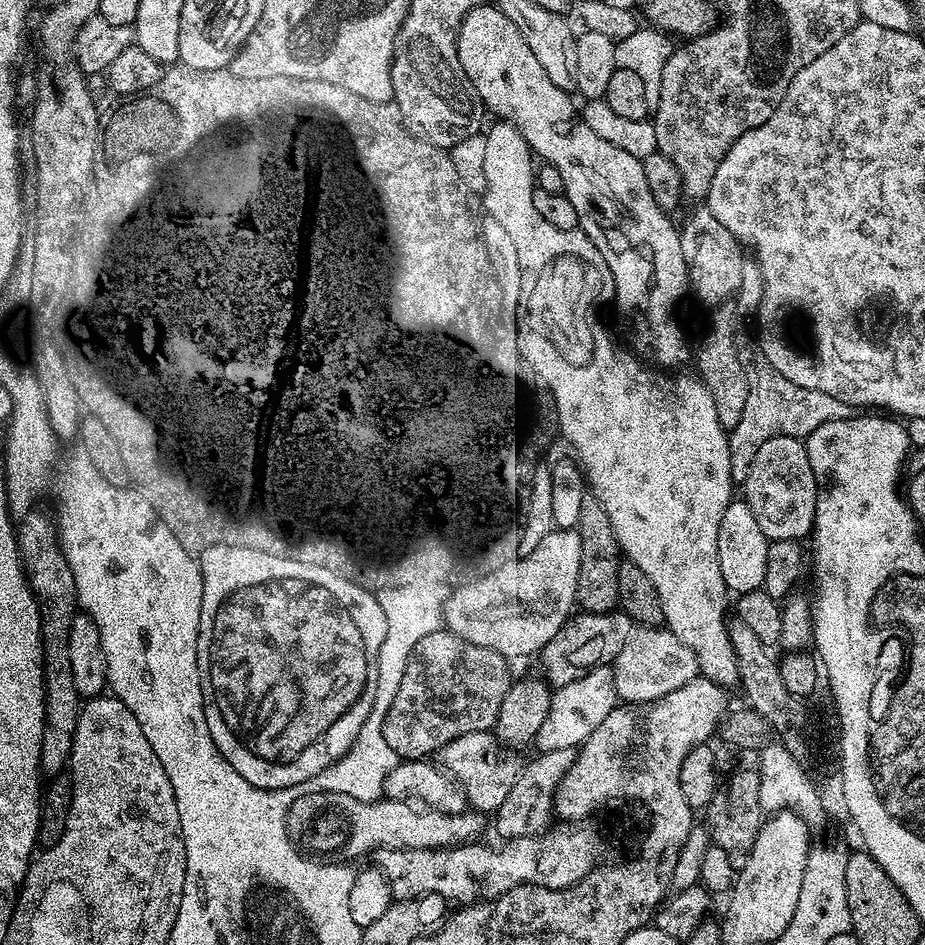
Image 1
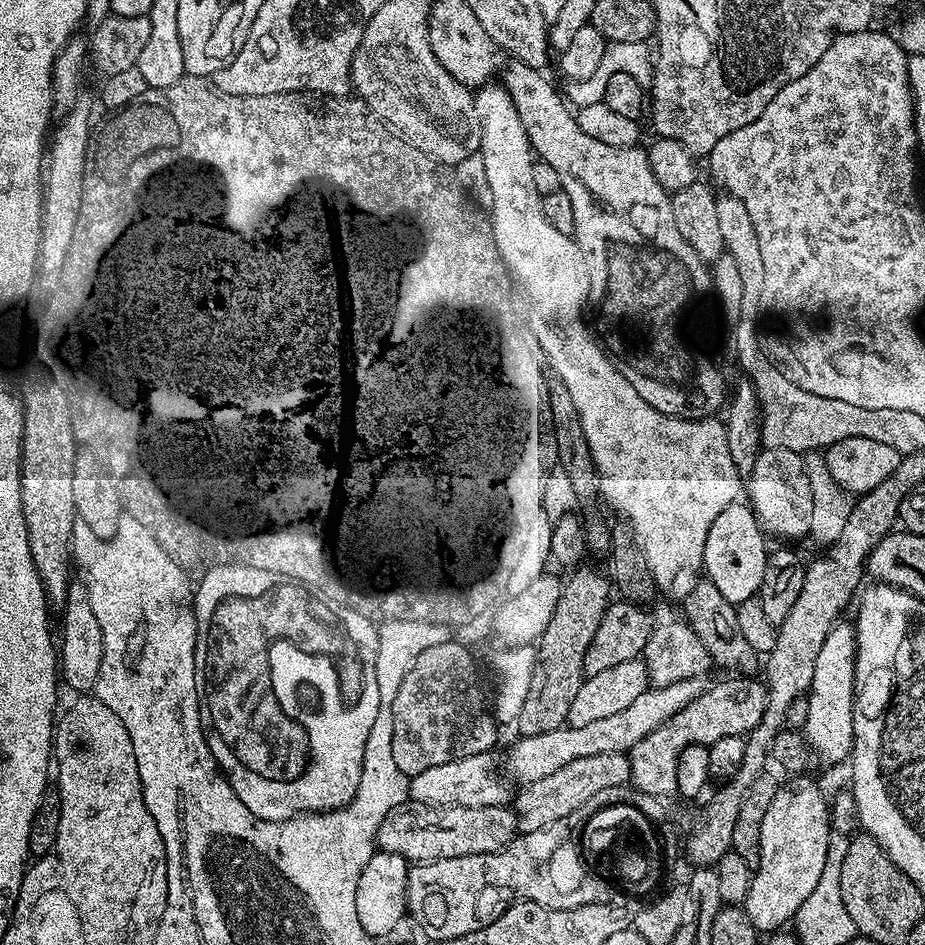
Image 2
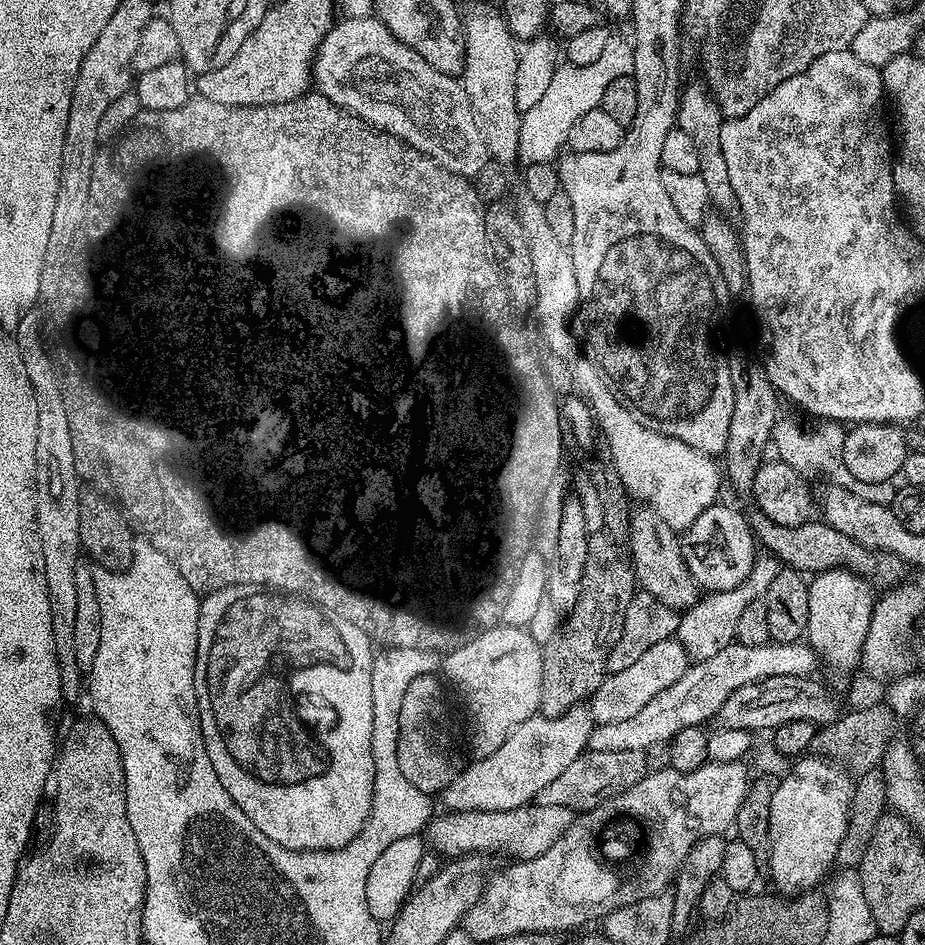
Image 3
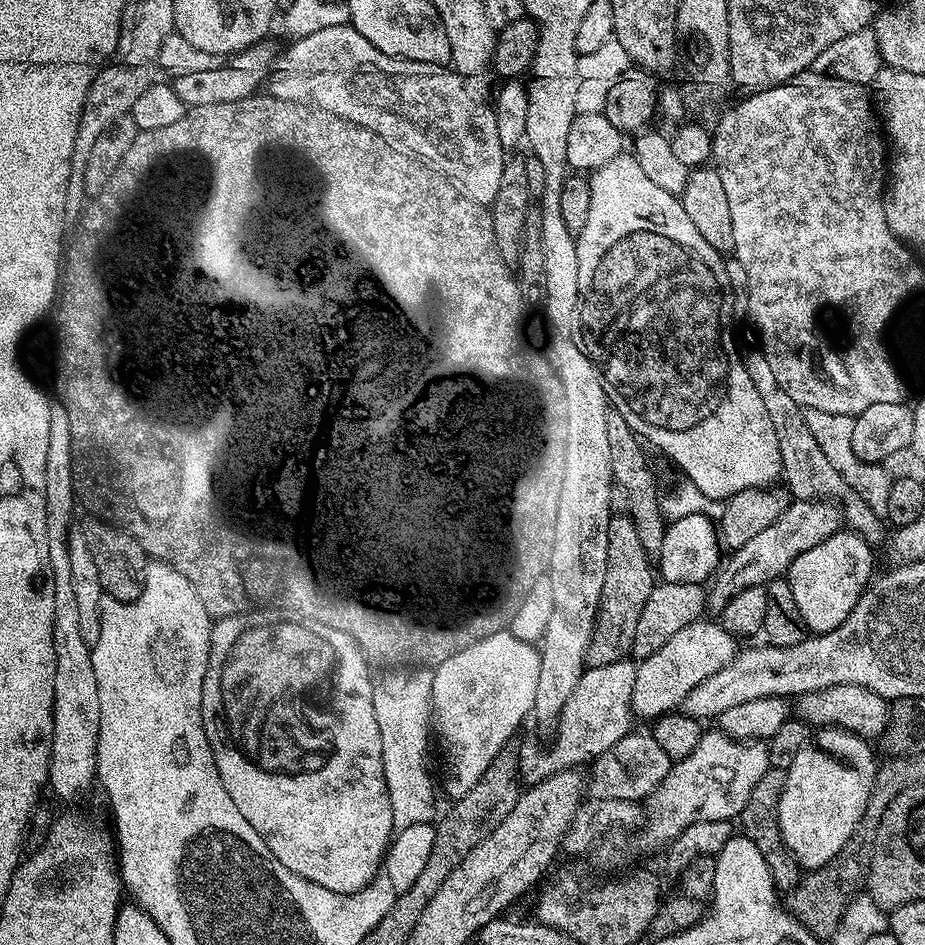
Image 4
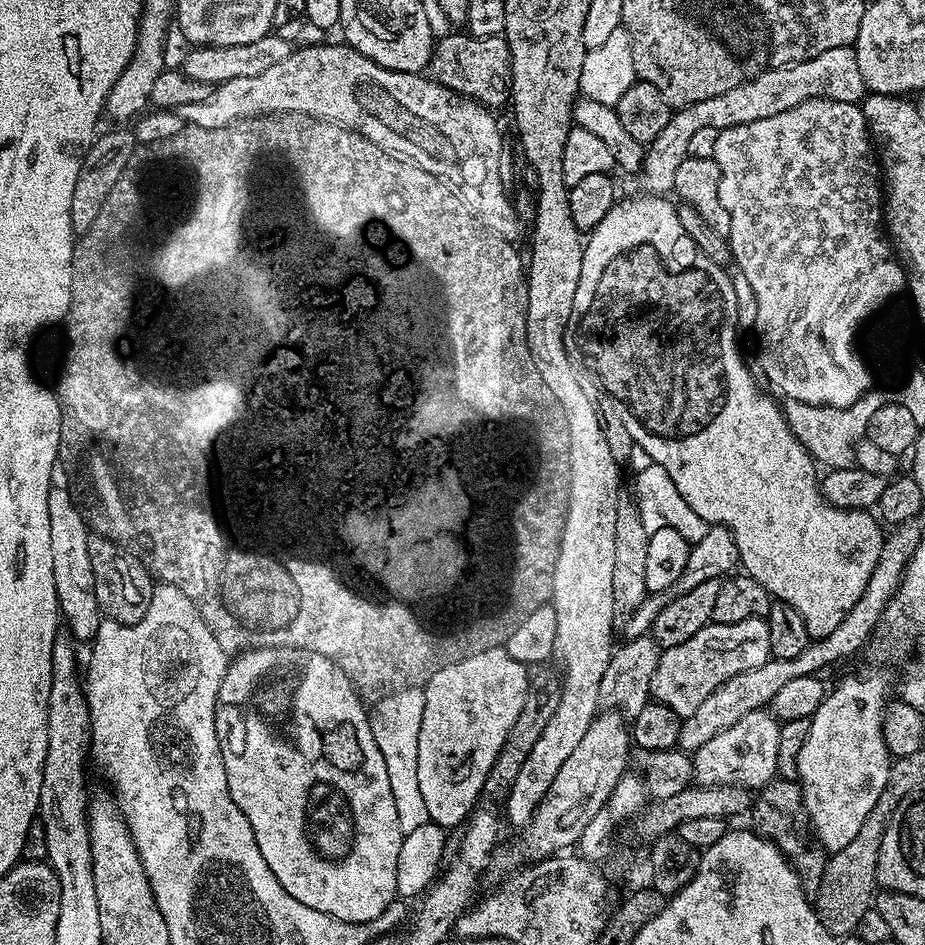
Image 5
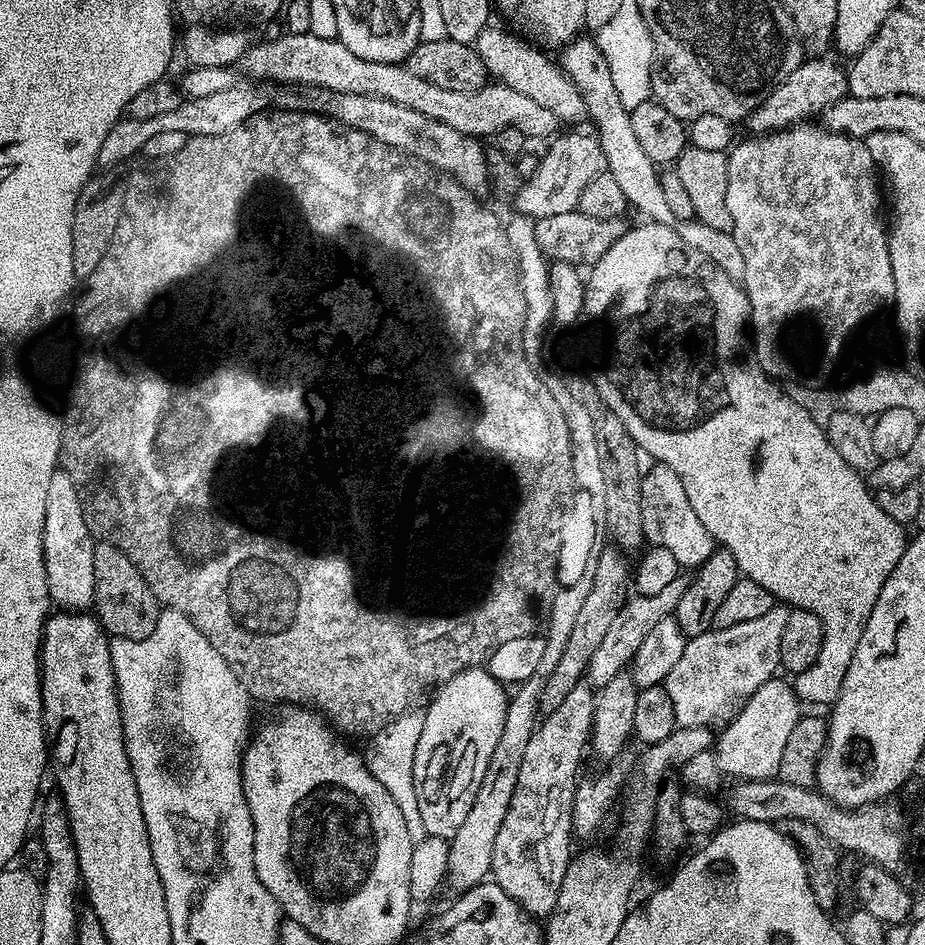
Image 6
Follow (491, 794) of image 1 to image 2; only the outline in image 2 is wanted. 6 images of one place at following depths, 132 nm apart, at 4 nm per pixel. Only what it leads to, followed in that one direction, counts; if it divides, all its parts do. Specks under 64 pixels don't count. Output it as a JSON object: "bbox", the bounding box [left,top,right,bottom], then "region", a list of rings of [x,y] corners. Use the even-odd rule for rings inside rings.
{"bbox":[508,676,705,786],"region":[[[698,676],[662,688],[650,686],[618,714],[589,722],[586,726],[565,726],[550,730],[547,734],[520,736],[508,752],[508,772],[517,780],[517,785],[523,786],[538,782],[538,778],[546,778],[546,774],[554,774],[554,770],[562,770],[562,766],[570,766],[574,758],[591,758],[593,754],[615,752],[627,754],[634,745],[642,742],[642,738],[646,738],[646,734],[650,734],[650,730],[658,730],[658,726],[674,718],[682,706],[690,706],[694,698],[703,694],[705,687],[705,681]]]}

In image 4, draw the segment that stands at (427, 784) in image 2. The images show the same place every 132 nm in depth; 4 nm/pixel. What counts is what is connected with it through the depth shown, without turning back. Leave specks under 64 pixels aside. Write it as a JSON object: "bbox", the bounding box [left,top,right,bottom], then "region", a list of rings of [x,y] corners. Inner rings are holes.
{"bbox":[519,658,636,785],"region":[[[628,658],[605,666],[587,667],[560,711],[559,735],[552,746],[546,750],[534,742],[519,745],[521,779],[533,785],[555,773],[587,765],[629,735],[630,724],[634,722],[632,698],[636,678],[636,664]]]}

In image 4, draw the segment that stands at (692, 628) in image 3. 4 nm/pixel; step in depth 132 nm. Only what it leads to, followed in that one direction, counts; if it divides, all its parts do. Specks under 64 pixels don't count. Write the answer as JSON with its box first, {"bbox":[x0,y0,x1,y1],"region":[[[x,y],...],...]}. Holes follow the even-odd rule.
{"bbox":[706,500,844,614],"region":[[[792,500],[786,510],[778,516],[766,530],[761,530],[755,538],[750,538],[746,546],[735,549],[732,556],[716,572],[706,592],[706,608],[709,613],[719,614],[742,590],[750,586],[763,588],[772,580],[779,580],[791,568],[798,554],[814,550],[818,542],[826,542],[844,524],[844,513],[839,504],[831,500]],[[728,562],[728,565],[727,565]],[[712,586],[712,588],[711,588]]]}

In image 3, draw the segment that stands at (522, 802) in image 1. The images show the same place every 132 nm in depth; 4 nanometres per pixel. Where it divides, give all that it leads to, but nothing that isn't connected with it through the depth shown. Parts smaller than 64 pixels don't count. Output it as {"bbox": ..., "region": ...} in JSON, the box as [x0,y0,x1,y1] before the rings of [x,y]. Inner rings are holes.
{"bbox":[538,750,650,813],"region":[[[585,750],[581,755],[566,767],[554,782],[550,782],[538,797],[539,803],[546,806],[566,806],[573,813],[585,812],[598,806],[604,799],[613,798],[621,794],[630,786],[637,785],[650,771],[649,757],[638,750],[606,750],[593,752]]]}

